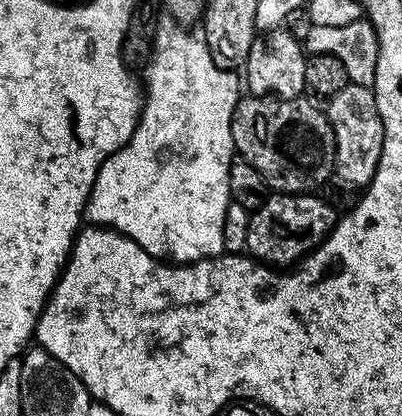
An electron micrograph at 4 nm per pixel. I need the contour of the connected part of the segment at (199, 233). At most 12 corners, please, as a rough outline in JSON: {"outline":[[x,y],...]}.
{"outline":[[171,16],[85,217],[167,263],[224,252],[238,72]]}

